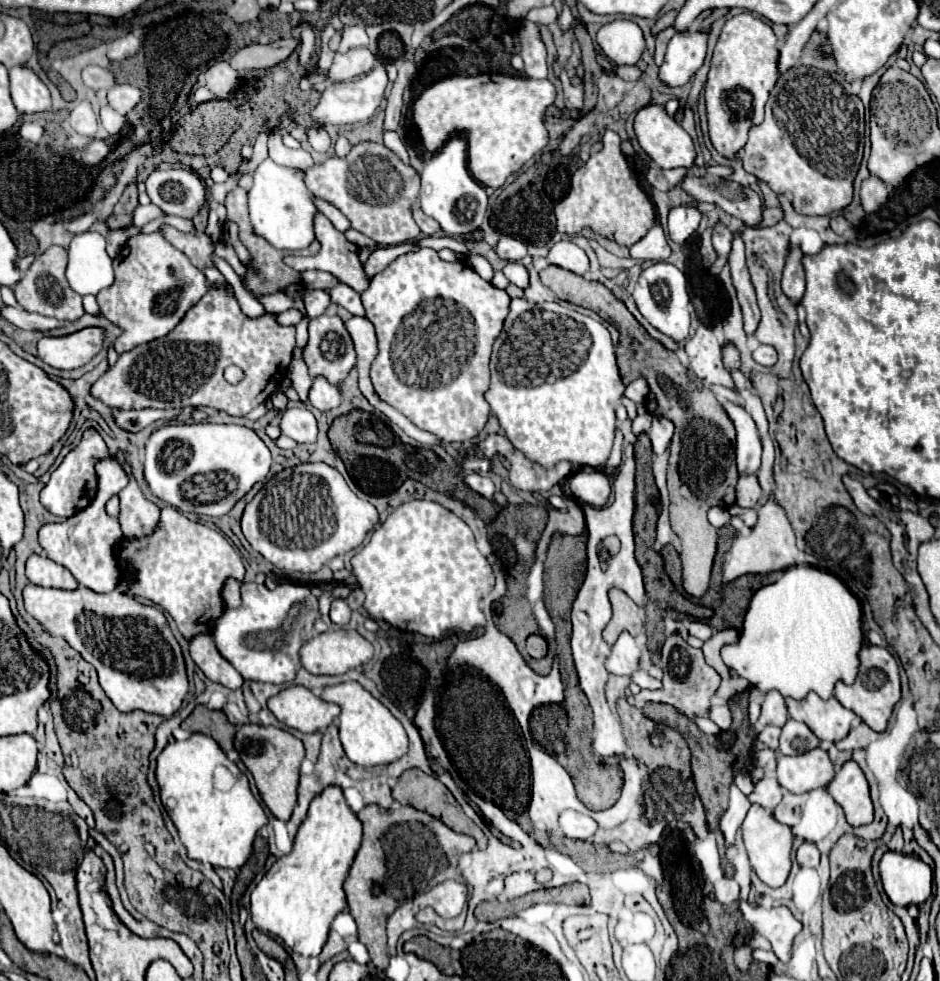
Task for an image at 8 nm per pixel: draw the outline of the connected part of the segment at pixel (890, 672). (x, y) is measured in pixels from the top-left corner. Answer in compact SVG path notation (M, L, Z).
M863 646L859 650L859 674L857 680L847 686L843 682L837 682L835 686L835 698L849 710L853 710L871 730L883 732L887 728L887 722L891 718L893 706L901 698L901 680L899 680L899 666L891 652L881 646Z

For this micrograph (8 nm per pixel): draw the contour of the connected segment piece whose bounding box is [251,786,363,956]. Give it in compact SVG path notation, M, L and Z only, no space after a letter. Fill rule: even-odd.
M329 786L313 798L291 854L279 858L251 892L251 918L255 926L279 936L301 956L319 956L327 944L331 922L347 908L343 882L361 846L361 836L361 822L347 806L341 788Z

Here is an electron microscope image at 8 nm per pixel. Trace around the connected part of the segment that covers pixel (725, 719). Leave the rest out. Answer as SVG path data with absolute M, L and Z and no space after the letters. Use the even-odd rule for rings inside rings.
M721 704L721 706L711 706L709 718L711 718L721 730L727 730L727 728L731 726L731 710L729 710L729 706L725 706L725 704Z

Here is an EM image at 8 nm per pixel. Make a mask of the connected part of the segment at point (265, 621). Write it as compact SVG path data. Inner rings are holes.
M241 584L241 606L227 608L215 626L215 644L219 654L233 664L247 680L289 684L301 668L299 650L313 636L313 624L319 616L317 598L307 586L279 584L275 590L259 584Z

